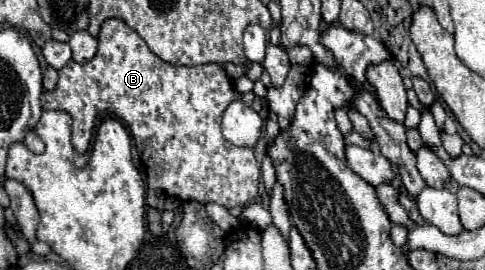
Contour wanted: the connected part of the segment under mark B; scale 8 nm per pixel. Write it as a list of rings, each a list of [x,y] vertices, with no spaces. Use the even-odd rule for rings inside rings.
[[[108,19],[100,29],[98,51],[94,59],[86,63],[68,61],[68,65],[64,65],[58,73],[60,81],[56,89],[42,93],[42,109],[64,109],[72,115],[72,145],[76,153],[86,153],[90,149],[96,123],[102,119],[102,115],[112,115],[124,121],[124,125],[128,125],[132,133],[140,159],[146,165],[146,201],[150,207],[156,207],[158,193],[164,193],[166,197],[176,197],[180,201],[198,201],[202,205],[214,201],[224,205],[226,209],[244,207],[246,203],[252,203],[258,195],[260,167],[252,149],[234,147],[222,137],[220,117],[232,101],[240,99],[234,81],[228,77],[222,65],[208,63],[198,67],[184,67],[166,63],[160,57],[156,57],[148,49],[146,41],[124,21]]]

